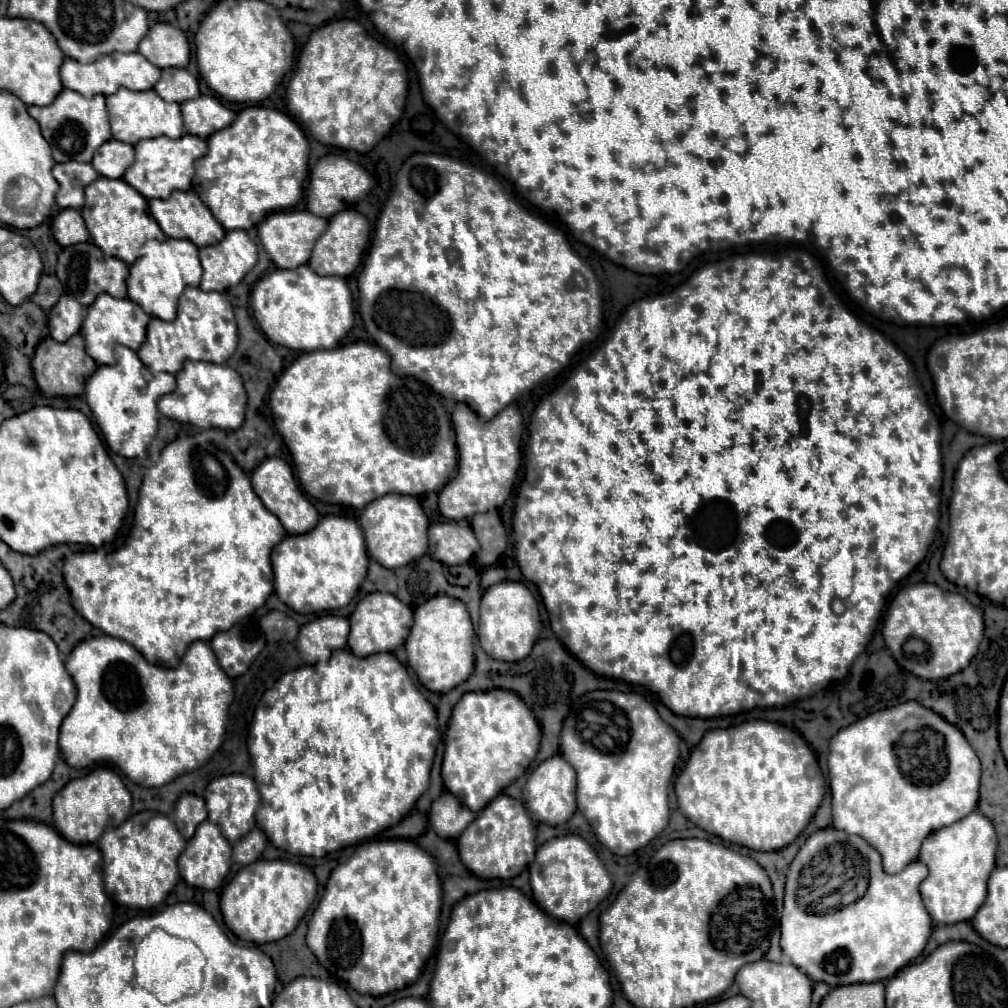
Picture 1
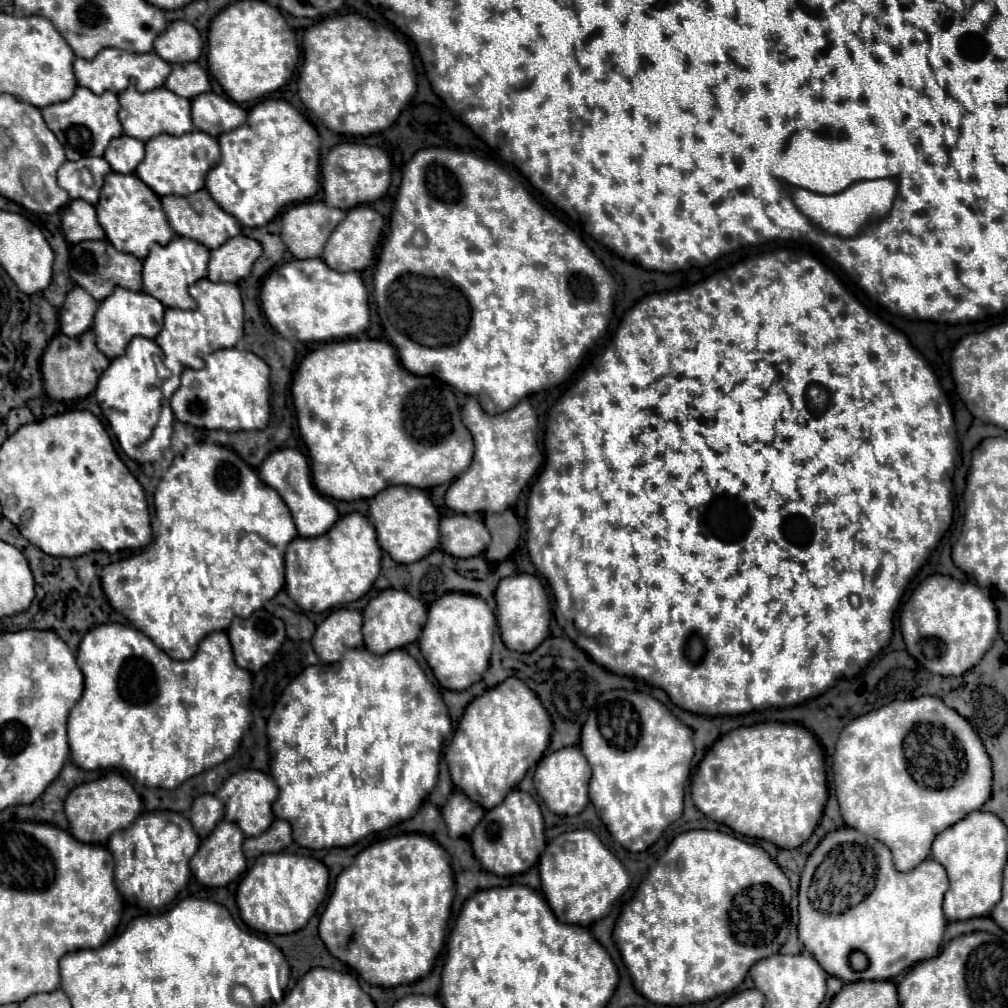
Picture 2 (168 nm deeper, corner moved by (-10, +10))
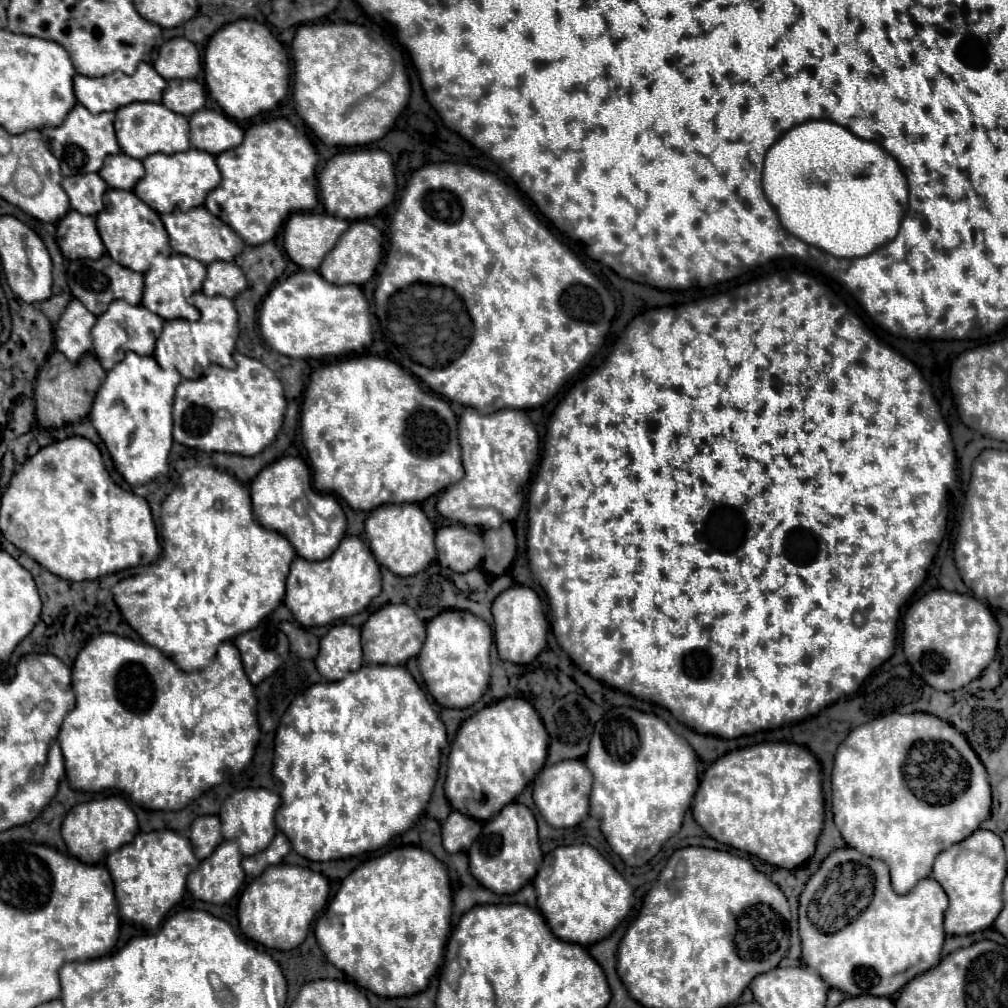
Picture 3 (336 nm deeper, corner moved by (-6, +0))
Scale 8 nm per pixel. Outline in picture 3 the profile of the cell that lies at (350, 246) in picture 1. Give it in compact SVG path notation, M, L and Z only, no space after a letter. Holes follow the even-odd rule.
M367 221L351 223L349 229L345 231L345 235L341 235L337 247L333 247L333 251L329 251L329 255L323 259L319 273L323 275L323 279L327 279L329 283L335 283L335 285L347 285L347 283L363 285L373 277L375 267L379 265L381 243L383 243L383 235L371 223L367 223Z

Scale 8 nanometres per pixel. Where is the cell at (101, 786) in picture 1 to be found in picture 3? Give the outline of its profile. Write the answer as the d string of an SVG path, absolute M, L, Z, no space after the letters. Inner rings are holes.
M111 795L105 799L93 799L87 803L77 803L65 815L63 825L61 825L61 835L67 843L69 855L81 859L81 863L89 863L89 865L101 863L111 851L123 847L139 833L137 817L135 817L135 829L133 829L133 817L135 817L133 809L119 795Z

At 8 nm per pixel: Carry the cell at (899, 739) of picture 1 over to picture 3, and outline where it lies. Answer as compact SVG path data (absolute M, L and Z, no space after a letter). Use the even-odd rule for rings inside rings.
M893 713L893 715L885 715L885 717L877 717L865 725L859 725L855 727L847 739L837 747L837 753L835 753L835 765L833 765L833 777L831 777L831 791L833 791L833 815L835 815L835 825L837 829L841 831L845 843L853 849L857 849L859 853L863 855L869 855L869 857L875 857L875 859L881 859L889 865L889 871L891 871L891 885L893 889L903 895L907 891L911 891L917 881L929 877L931 873L931 867L933 867L933 861L935 857L951 847L953 843L959 843L963 841L965 837L969 837L975 829L979 829L979 823L983 819L989 817L991 813L991 787L989 787L989 779L987 779L987 771L983 767L983 763L977 759L975 751L971 749L971 745L967 743L965 735L961 735L961 731L957 731L951 723L945 723L943 719L931 715L931 713L909 713L909 715L903 715L903 713Z

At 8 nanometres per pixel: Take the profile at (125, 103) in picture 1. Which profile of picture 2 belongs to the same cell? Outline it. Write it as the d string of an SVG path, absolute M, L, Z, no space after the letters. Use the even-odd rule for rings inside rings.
M165 87L147 91L147 93L139 93L137 89L125 89L123 93L119 93L119 105L121 105L119 121L123 125L123 133L143 143L161 133L179 137L193 131L191 101L185 97L177 97L175 93L169 93L169 89Z

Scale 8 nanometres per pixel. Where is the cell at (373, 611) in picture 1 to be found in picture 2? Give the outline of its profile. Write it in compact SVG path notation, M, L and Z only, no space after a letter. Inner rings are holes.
M385 589L375 599L371 599L369 605L363 609L365 647L377 655L385 655L393 649L403 649L419 639L425 621L427 621L427 607L419 599L411 597L407 591Z

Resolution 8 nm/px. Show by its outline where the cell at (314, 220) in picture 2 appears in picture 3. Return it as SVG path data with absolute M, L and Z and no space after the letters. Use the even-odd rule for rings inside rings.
M293 213L287 223L285 223L285 231L283 231L283 247L289 255L289 259L293 263L297 263L301 269L305 271L315 271L323 257L333 249L333 245L337 243L339 235L349 227L347 221L343 219L333 219L331 215L315 215L315 213Z

